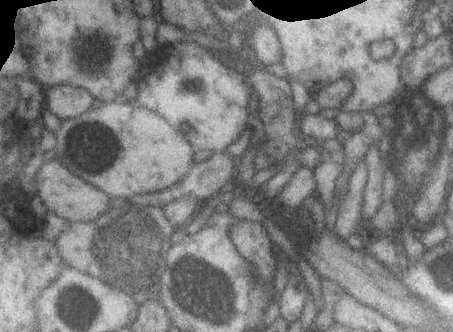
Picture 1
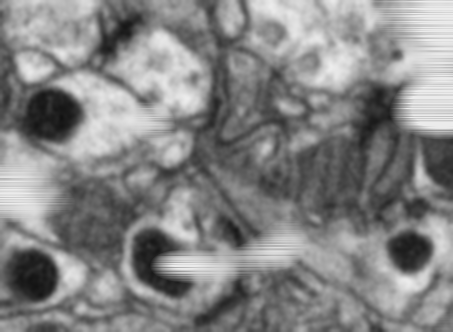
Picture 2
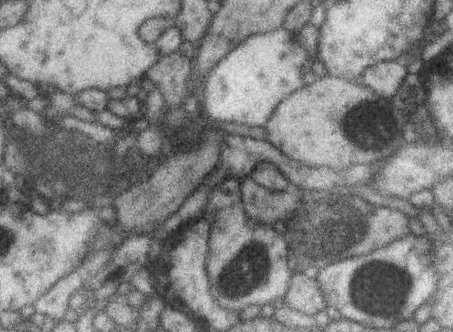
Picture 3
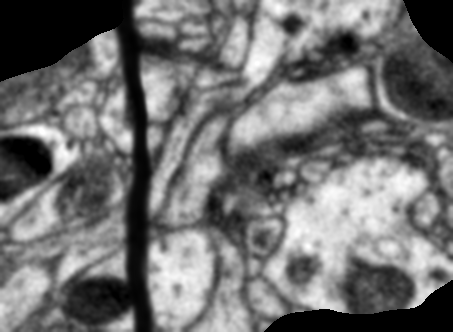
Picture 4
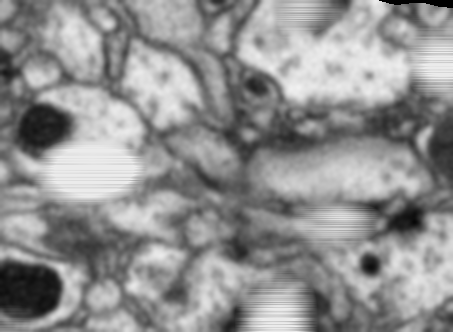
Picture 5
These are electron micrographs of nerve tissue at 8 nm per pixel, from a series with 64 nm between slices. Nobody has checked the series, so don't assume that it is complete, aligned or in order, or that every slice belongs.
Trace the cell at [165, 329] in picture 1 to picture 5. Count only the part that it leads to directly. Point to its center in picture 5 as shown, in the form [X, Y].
[106, 294]

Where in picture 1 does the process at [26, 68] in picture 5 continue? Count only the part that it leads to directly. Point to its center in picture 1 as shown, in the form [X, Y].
[68, 101]

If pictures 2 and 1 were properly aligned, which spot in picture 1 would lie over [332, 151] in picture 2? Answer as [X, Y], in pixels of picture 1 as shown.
[368, 174]

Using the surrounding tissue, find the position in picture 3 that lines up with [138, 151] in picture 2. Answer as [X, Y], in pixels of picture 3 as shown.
[275, 158]

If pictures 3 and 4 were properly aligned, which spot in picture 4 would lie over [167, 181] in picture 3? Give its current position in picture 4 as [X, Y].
[209, 144]

